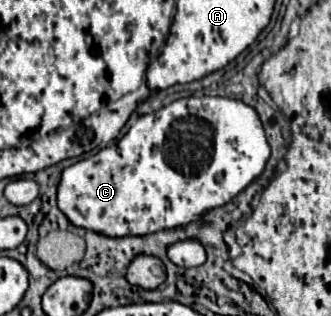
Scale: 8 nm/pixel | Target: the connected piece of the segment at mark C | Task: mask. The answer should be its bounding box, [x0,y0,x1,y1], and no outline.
[58,97,270,237]

